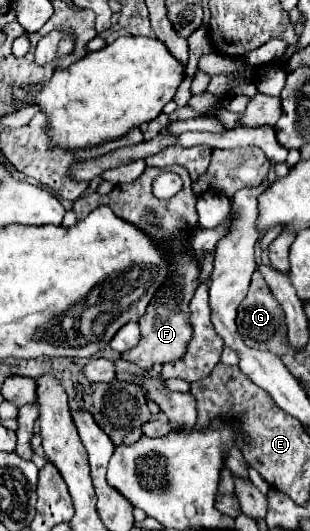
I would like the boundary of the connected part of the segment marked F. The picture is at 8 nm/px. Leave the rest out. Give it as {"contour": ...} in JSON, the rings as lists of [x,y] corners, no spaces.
{"contour":[[[173,166],[169,170],[183,178],[183,188],[173,196],[173,198],[177,198],[177,196],[183,198],[183,208],[181,210],[175,210],[177,202],[173,198],[159,200],[151,192],[153,180],[163,172],[161,168],[147,168],[135,182],[119,184],[107,196],[99,196],[97,192],[95,194],[85,194],[79,200],[75,200],[75,206],[73,206],[73,212],[77,214],[77,220],[87,218],[87,214],[93,212],[99,206],[109,206],[117,216],[121,216],[123,220],[127,220],[129,224],[133,224],[141,232],[145,232],[159,246],[159,250],[165,254],[165,258],[169,262],[171,274],[169,274],[167,284],[163,284],[157,290],[155,298],[147,306],[145,316],[139,318],[141,342],[133,350],[123,352],[123,360],[129,360],[129,362],[137,364],[139,368],[143,368],[143,370],[151,370],[153,364],[165,364],[165,362],[179,360],[187,352],[187,344],[191,340],[189,302],[193,298],[193,292],[199,286],[199,272],[201,272],[201,264],[197,264],[197,258],[193,256],[193,252],[189,248],[189,236],[191,236],[193,228],[199,226],[199,216],[197,216],[197,210],[195,210],[197,196],[191,190],[191,178],[189,178],[189,172],[185,168]]]}

